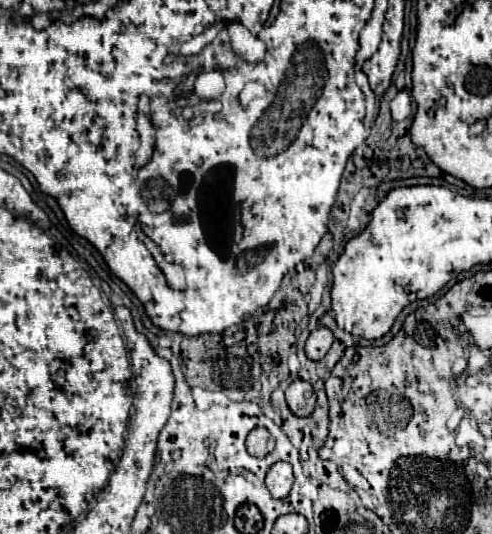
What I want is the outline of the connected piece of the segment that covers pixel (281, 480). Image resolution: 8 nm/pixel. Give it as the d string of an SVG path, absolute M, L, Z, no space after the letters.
M275 463L269 471L267 471L267 479L265 479L267 491L271 493L271 497L275 499L283 499L287 497L287 493L291 491L293 485L293 469L289 463Z

